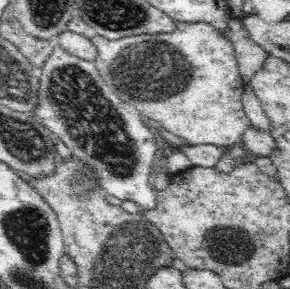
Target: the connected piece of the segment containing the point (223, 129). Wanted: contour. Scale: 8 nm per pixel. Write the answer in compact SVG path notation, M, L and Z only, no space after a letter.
M179 23L172 33L134 35L134 37L124 37L124 39L114 39L114 41L96 34L95 37L90 37L90 40L92 40L92 42L96 44L96 48L98 48L98 59L96 59L95 62L98 72L100 72L102 79L111 87L111 91L129 104L130 108L136 108L140 115L145 116L146 119L158 121L163 129L166 129L166 131L169 131L172 135L176 135L176 137L180 137L180 139L184 141L184 145L194 146L209 144L227 150L241 142L242 134L250 124L250 120L244 111L241 100L246 85L244 85L242 76L240 76L241 73L238 69L234 44L232 44L232 40L228 39L226 33L212 27L212 24Z

